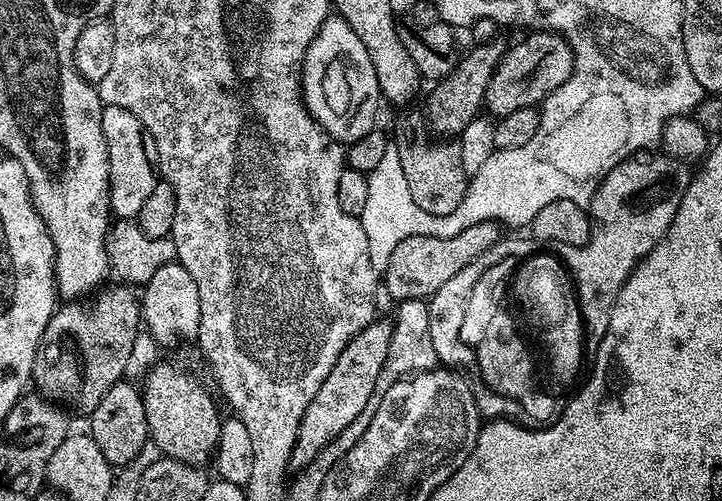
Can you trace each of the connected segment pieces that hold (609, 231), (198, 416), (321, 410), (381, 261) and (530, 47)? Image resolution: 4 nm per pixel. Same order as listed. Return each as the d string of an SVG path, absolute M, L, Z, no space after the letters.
M637 154L608 171L592 195L586 211L592 218L592 233L581 248L555 245L555 255L568 269L580 307L586 344L596 349L610 326L614 302L636 264L666 234L694 172L687 163L663 154Z
M153 363L148 369L147 376L142 380L142 395L146 406L146 422L151 443L156 445L161 457L177 460L183 464L204 466L215 457L216 447L219 442L222 415L216 409L216 404L211 396L204 390L192 376L179 372L172 364Z
M377 318L362 329L338 354L338 362L334 362L334 370L318 386L318 394L314 394L314 399L310 406L306 406L306 414L302 414L302 422L298 426L298 438L294 442L294 450L288 459L289 469L299 470L314 462L317 454L323 450L362 410L366 410L366 402L370 402L377 395L376 379L378 374L382 374L382 366L386 362L386 354L390 346L393 325L388 324L383 318Z
M388 143L386 154L378 161L378 166L374 166L374 170L367 173L367 177L370 190L362 223L366 230L366 242L370 246L370 262L377 270L383 270L390 262L390 254L394 254L394 246L398 246L398 242L425 235L426 217L422 206L414 202L410 186L406 186L406 173L402 171L399 143Z
M532 30L525 40L509 47L504 57L498 62L492 80L484 95L484 108L493 117L499 118L506 114L514 114L514 110L536 108L543 104L544 99L572 73L574 58L568 41L561 38L557 32L547 30Z

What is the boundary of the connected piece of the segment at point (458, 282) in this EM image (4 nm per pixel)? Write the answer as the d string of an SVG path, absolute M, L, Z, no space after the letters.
M531 236L525 238L503 237L490 250L480 255L478 260L470 262L463 270L458 270L452 278L447 280L443 286L432 296L429 296L426 303L428 306L428 317L430 318L430 338L433 339L434 350L437 361L447 367L457 367L458 364L471 363L473 354L467 345L460 342L462 328L462 314L466 314L466 302L470 302L470 290L474 290L474 283L490 266L496 266L503 260L523 260L529 256L539 253L542 245L540 241Z

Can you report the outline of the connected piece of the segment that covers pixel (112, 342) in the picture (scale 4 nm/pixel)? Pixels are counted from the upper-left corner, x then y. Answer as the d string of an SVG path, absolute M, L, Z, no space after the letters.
M128 286L116 287L120 288L97 291L87 302L63 303L46 322L34 354L31 379L44 399L61 406L73 404L78 411L91 414L106 390L125 379L126 362L138 352L136 339L140 332L142 336L142 317L137 293Z

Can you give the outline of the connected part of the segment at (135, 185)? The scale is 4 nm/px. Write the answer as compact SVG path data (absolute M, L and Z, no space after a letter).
M106 106L102 110L102 134L106 138L108 197L113 217L135 221L158 183L154 138L150 138L146 126L142 126L130 110L122 110L122 106Z

